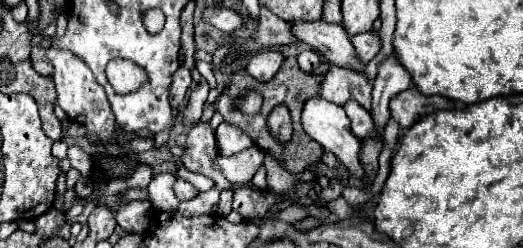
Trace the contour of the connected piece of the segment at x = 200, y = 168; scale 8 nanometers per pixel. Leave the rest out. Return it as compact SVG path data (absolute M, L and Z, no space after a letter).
M200 122L192 126L192 130L188 132L188 140L186 140L186 154L180 158L181 163L190 172L212 178L216 182L214 188L218 192L224 192L230 188L230 182L222 176L220 170L214 168L212 158L216 154L218 154L218 146L216 146L216 138L214 138L210 124Z

